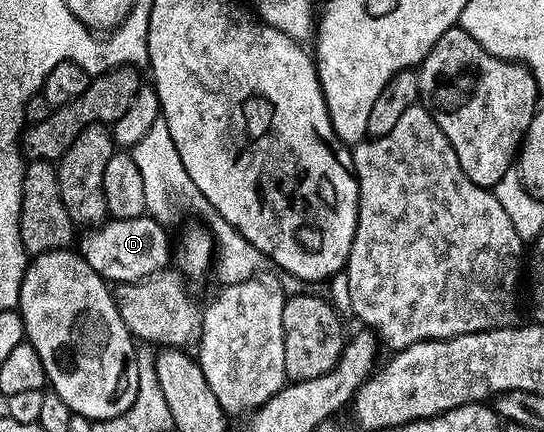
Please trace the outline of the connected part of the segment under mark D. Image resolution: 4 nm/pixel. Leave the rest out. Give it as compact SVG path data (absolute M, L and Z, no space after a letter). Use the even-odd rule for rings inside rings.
M151 215L135 217L134 219L118 219L117 217L105 220L103 225L89 228L81 232L78 237L78 252L98 275L109 283L134 283L154 275L160 269L169 268L170 258L174 249L168 245L168 233L163 224Z

